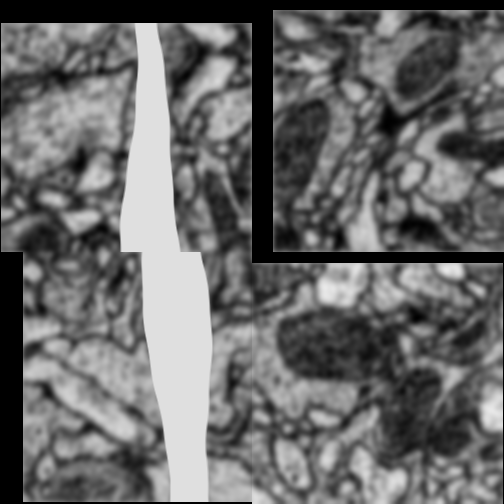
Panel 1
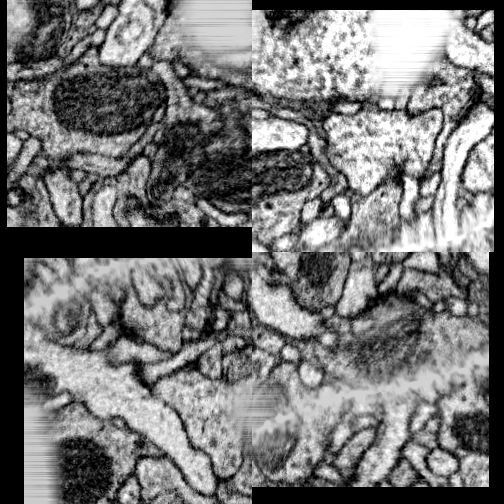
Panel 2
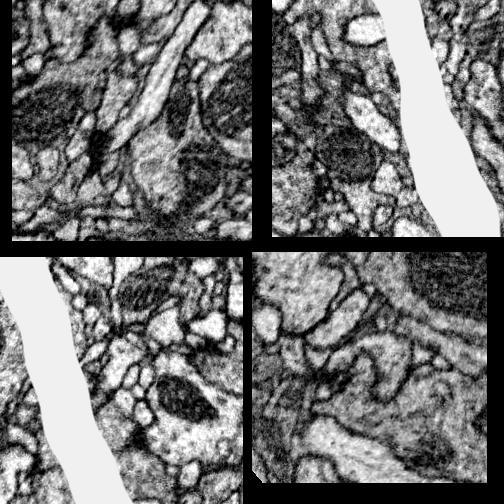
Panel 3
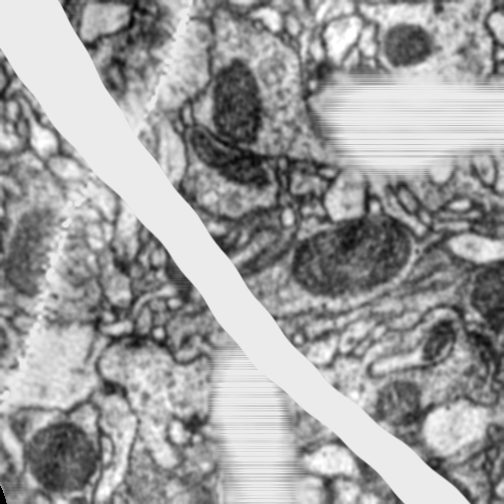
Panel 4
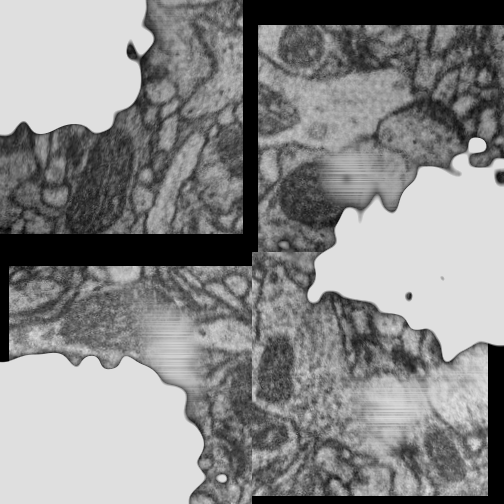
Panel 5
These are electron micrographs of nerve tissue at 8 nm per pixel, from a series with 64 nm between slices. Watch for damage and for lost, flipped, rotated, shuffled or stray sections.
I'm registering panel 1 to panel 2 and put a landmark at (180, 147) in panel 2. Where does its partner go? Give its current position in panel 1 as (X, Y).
(414, 403)

